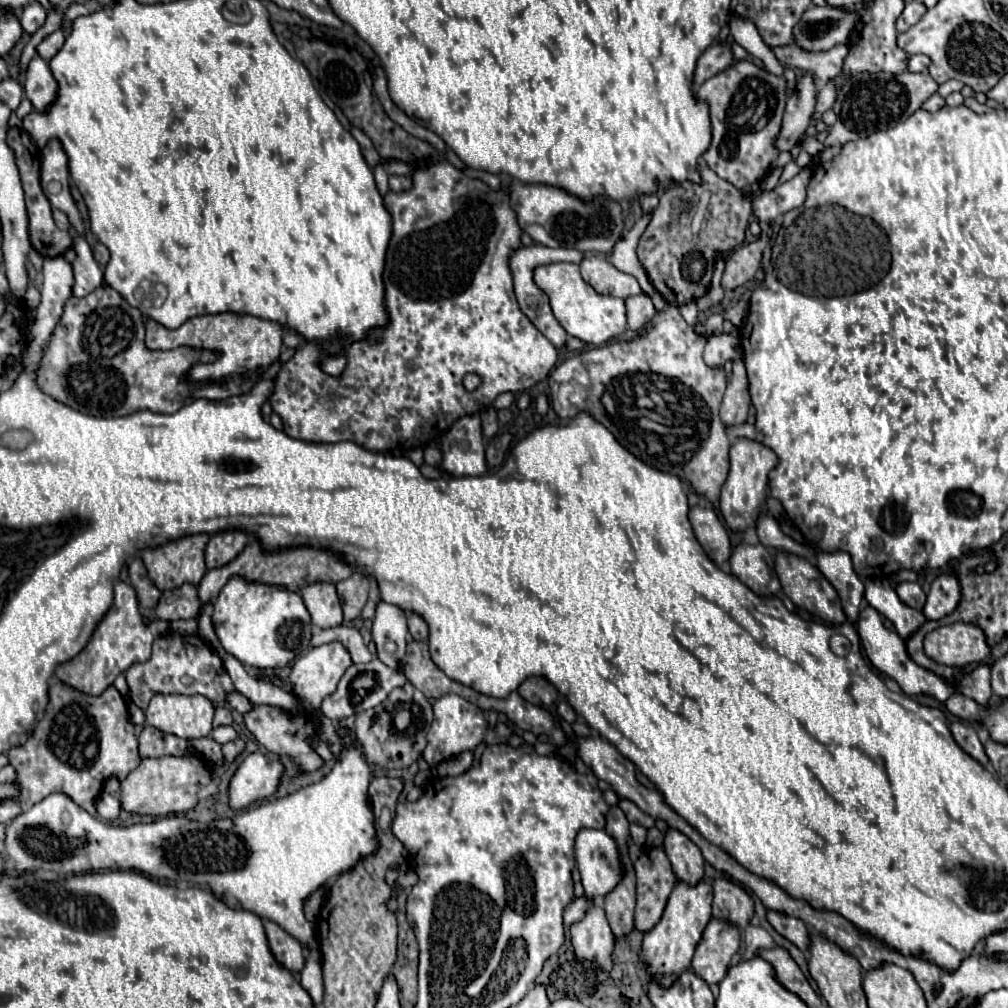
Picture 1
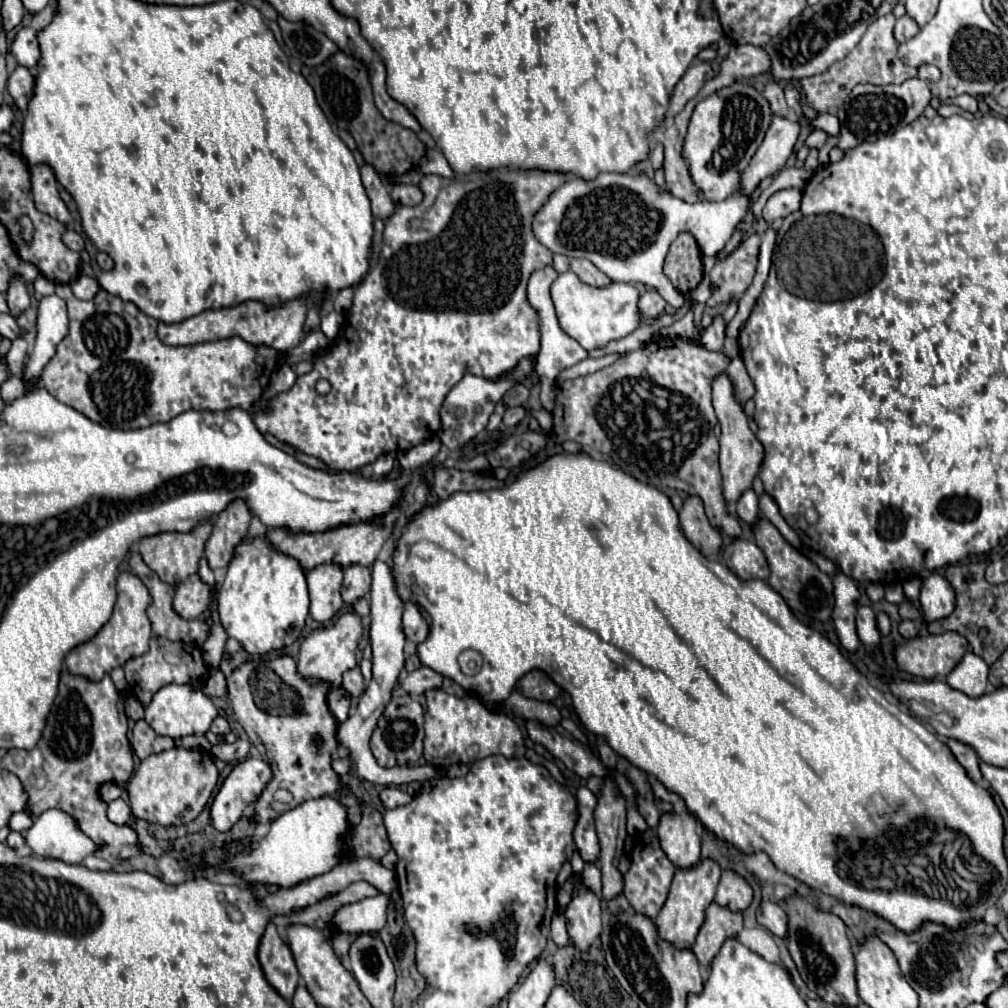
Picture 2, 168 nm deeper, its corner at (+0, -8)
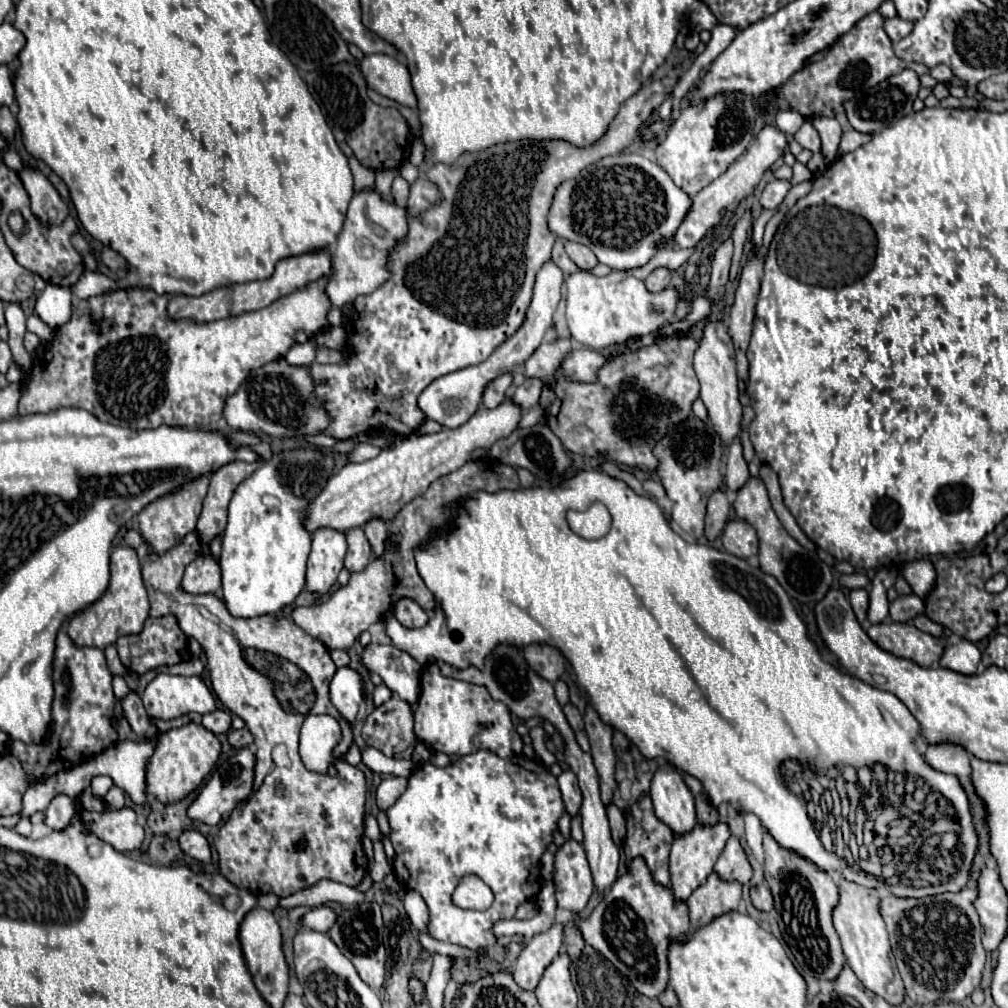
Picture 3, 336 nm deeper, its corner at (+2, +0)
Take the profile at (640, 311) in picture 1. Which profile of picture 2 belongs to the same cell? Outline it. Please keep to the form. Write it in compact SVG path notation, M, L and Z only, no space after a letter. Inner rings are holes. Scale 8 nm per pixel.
M651 289L639 297L639 309L643 311L645 321L653 321L655 317L659 317L665 311L665 305L667 301L657 291L651 291Z

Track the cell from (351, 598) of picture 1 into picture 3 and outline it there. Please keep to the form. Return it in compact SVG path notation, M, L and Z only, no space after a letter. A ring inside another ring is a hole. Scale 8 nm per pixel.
M357 529L357 531L349 531L347 535L347 557L345 557L345 569L349 573L359 573L363 571L371 559L373 559L373 553L371 553L371 547L369 547L369 541L365 539L365 533L363 529Z

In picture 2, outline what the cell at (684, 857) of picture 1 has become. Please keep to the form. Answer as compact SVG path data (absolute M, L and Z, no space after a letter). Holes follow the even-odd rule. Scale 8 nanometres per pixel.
M689 811L683 813L661 813L657 835L661 849L677 867L693 867L699 863L699 835L697 835L697 817Z

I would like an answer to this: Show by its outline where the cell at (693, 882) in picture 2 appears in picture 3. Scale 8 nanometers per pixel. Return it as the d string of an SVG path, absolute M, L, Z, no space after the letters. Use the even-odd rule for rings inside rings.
M719 823L715 827L695 825L695 829L691 833L681 835L673 841L671 857L669 857L669 869L671 869L671 891L675 895L675 901L685 903L697 887L705 885L705 881L713 873L713 867L715 867L721 851L725 849L725 843L729 837L731 837L729 827L725 823Z

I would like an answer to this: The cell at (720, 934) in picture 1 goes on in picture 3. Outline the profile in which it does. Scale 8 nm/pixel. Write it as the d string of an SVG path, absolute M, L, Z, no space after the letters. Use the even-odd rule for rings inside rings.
M709 875L707 883L693 891L687 899L691 931L697 931L717 919L723 913L737 911L741 901L741 885L739 883L725 883L717 879L717 875Z

